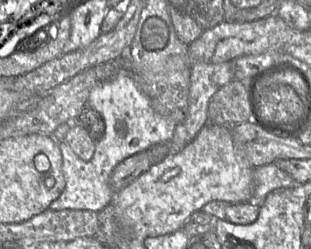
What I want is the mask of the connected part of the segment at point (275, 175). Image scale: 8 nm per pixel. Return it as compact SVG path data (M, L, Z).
M271 163L253 170L254 195L249 202L261 203L270 193L295 185L292 177Z

